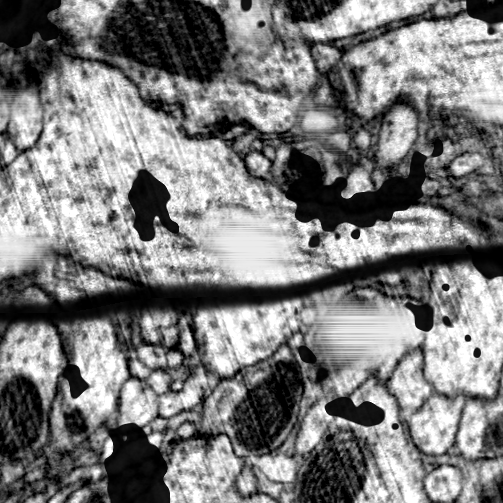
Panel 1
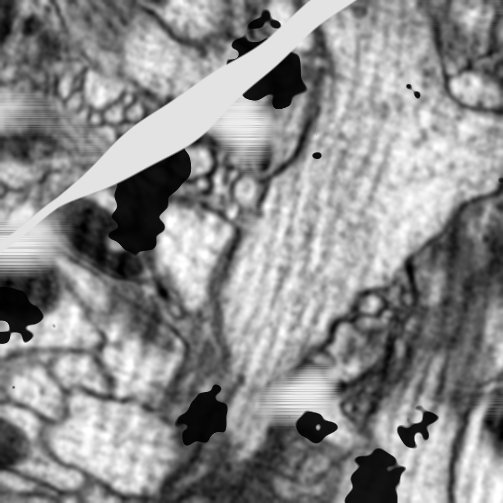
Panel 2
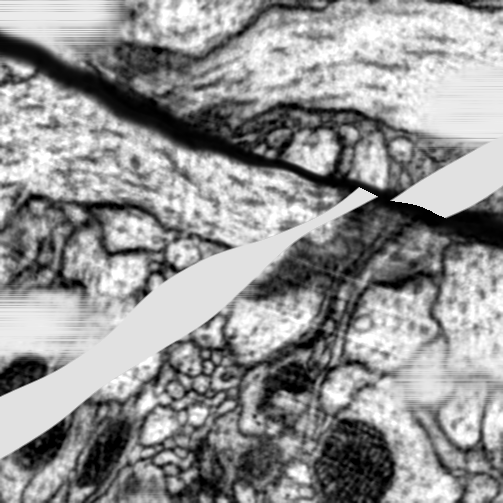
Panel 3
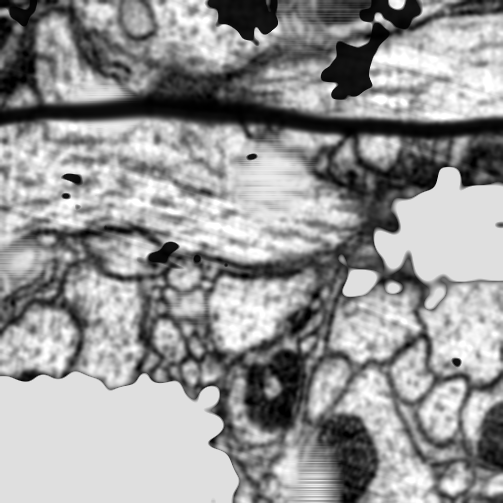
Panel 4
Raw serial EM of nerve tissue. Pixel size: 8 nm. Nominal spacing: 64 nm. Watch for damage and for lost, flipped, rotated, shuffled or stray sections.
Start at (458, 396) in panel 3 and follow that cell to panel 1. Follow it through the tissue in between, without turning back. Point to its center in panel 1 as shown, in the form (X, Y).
(436, 428)

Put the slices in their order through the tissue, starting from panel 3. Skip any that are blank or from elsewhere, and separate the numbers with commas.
3, 4, 2, 1

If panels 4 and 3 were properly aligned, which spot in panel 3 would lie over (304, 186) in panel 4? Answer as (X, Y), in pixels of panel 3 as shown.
(307, 186)

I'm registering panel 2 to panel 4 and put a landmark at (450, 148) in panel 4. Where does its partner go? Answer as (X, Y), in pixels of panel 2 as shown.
(285, 477)

